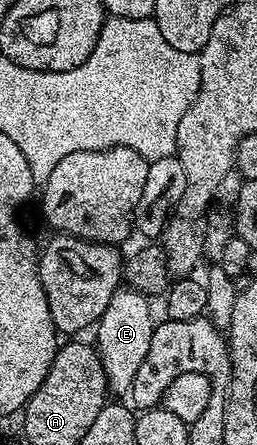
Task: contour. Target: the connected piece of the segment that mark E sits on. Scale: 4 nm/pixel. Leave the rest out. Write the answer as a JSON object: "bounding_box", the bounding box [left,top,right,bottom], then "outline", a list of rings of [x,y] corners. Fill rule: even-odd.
{"bounding_box":[94,288,154,395],"outline":[[[121,288],[110,300],[106,312],[94,327],[96,339],[94,345],[100,356],[100,363],[106,372],[109,391],[113,395],[127,395],[134,384],[134,376],[138,376],[138,368],[142,368],[142,360],[146,360],[146,352],[150,352],[150,340],[154,329],[152,310],[148,307],[149,299],[131,288]]]}

